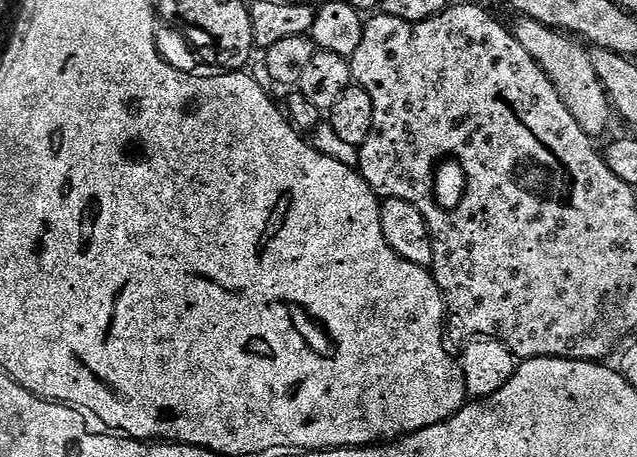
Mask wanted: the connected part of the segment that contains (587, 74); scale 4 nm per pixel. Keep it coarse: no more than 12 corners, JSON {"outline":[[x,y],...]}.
{"outline":[[519,18],[513,31],[551,85],[598,138],[607,91],[590,51],[570,35]]}

